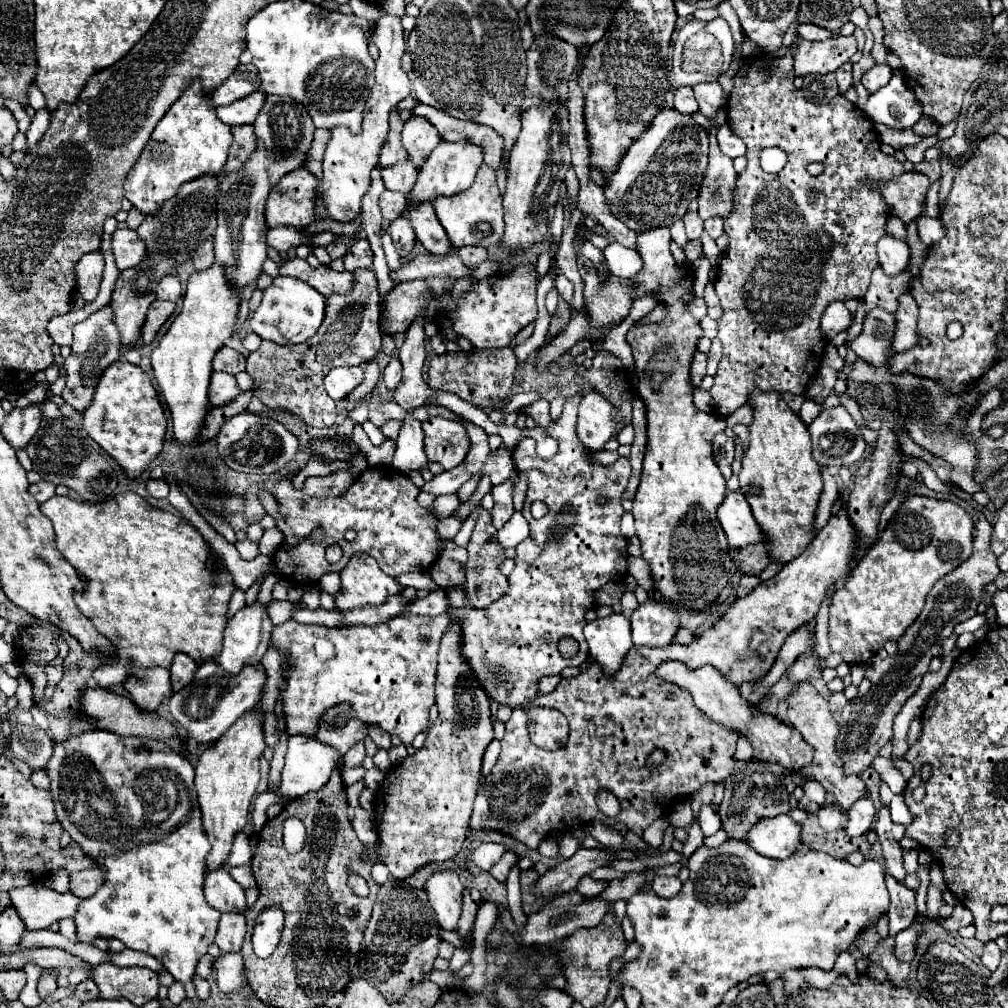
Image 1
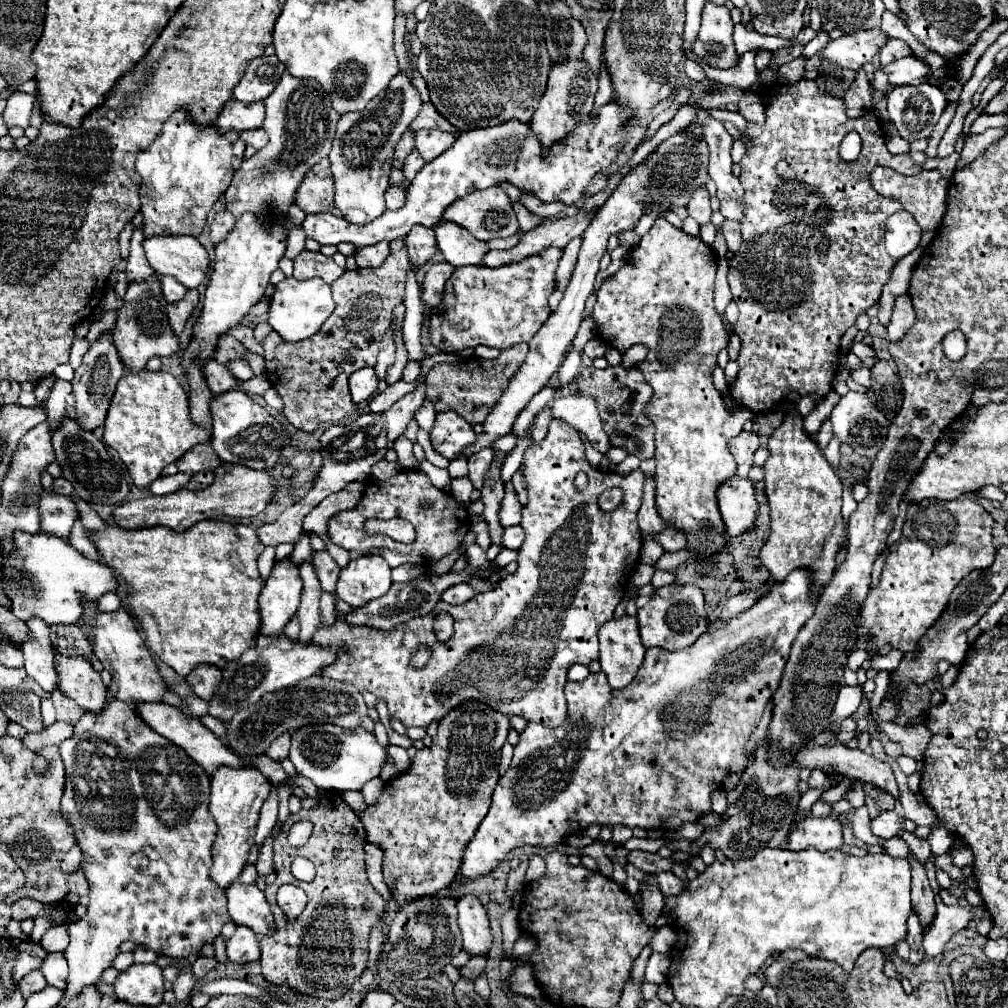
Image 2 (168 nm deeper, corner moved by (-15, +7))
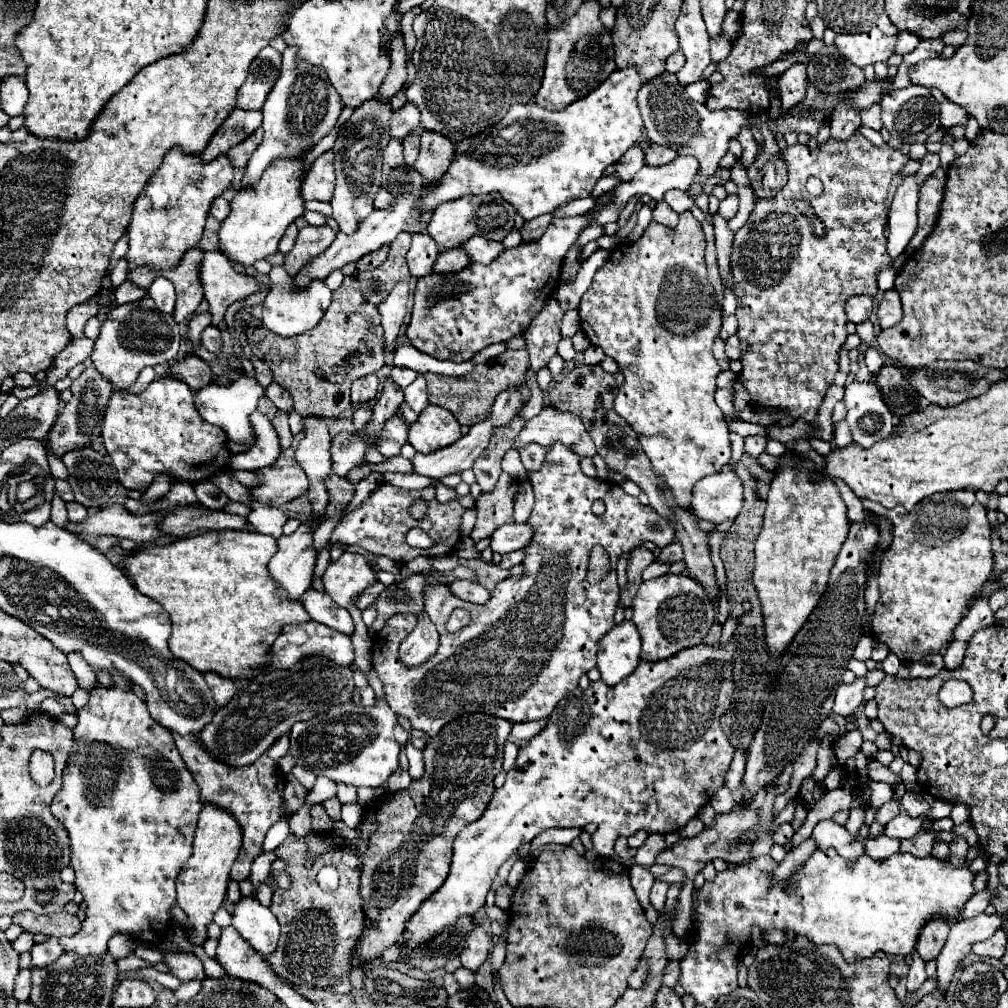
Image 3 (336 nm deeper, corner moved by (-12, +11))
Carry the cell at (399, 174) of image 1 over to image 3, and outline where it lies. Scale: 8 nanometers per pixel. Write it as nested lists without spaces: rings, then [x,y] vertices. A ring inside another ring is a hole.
[[[412,134],[412,136],[406,136],[406,138],[402,140],[402,144],[404,144],[404,160],[406,160],[406,164],[408,164],[408,166],[412,166],[412,164],[416,162],[416,158],[418,158],[420,138]]]

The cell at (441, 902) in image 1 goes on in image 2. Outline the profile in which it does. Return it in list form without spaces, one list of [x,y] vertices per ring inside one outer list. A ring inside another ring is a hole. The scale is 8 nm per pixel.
[[[475,896],[459,898],[457,908],[459,908],[459,928],[463,934],[465,952],[469,956],[487,956],[493,944],[487,910]]]

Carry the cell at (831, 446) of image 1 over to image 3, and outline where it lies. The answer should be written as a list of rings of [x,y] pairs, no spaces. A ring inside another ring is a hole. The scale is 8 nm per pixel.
[[[874,382],[848,384],[842,402],[848,408],[846,422],[852,438],[862,448],[870,448],[894,432],[894,418]]]

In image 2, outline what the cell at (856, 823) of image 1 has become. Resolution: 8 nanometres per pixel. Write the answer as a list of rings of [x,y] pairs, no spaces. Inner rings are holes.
[[[893,810],[891,812],[881,812],[871,822],[871,830],[873,830],[875,836],[887,840],[887,838],[893,838],[901,830],[901,820],[899,820],[899,816]]]

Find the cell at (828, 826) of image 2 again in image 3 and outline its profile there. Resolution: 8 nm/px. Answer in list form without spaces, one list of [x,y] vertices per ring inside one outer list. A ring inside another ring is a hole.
[[[822,820],[814,826],[812,838],[820,850],[834,848],[842,858],[856,858],[864,854],[864,846],[860,838],[852,836],[844,826],[836,824],[834,820]]]

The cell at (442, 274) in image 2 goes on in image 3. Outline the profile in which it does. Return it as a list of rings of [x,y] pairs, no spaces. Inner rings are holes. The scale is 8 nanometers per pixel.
[[[444,250],[438,254],[438,260],[434,262],[432,272],[434,274],[448,274],[448,272],[456,272],[460,268],[466,268],[470,264],[468,256],[464,254],[464,250]]]

